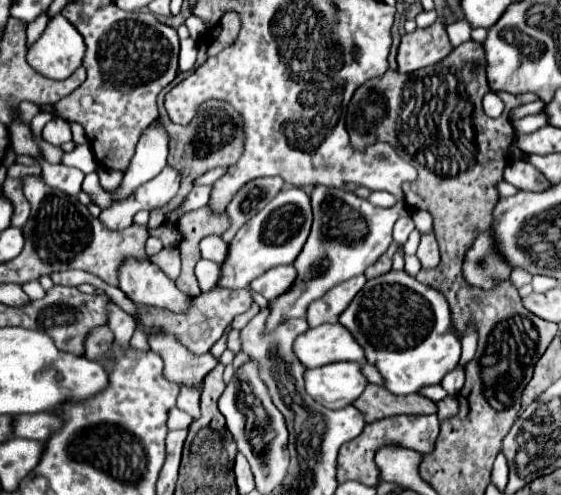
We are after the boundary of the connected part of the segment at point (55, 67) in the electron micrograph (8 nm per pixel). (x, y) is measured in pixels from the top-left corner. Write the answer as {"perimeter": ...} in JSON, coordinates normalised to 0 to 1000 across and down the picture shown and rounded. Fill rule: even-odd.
{"perimeter":[[[91,36],[80,65],[52,97],[48,125],[77,154],[112,162],[127,154],[148,121],[152,85],[137,57],[112,36]]]}

